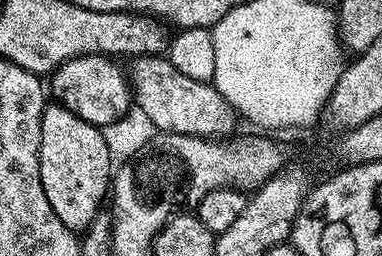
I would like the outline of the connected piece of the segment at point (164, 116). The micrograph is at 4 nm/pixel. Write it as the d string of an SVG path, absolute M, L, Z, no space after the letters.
M136 56L131 62L130 85L135 105L150 116L157 131L217 140L227 139L235 131L232 129L238 123L238 115L212 82L190 80L190 76L178 72L178 68L174 68L174 64L170 64L164 56Z

